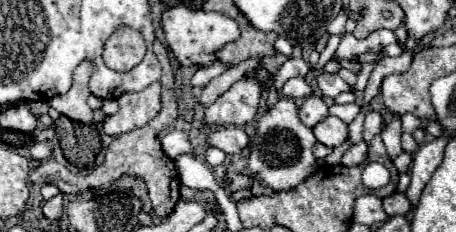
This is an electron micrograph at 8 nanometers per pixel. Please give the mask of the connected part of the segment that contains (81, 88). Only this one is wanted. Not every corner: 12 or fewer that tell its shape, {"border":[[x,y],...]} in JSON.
{"border":[[92,62],[74,70],[72,88],[50,106],[76,122],[102,122],[102,110],[88,106]]}

